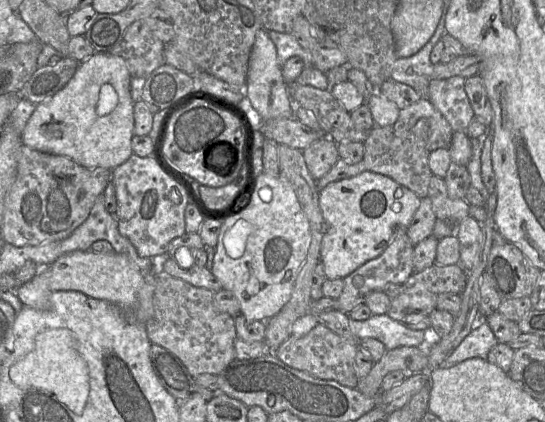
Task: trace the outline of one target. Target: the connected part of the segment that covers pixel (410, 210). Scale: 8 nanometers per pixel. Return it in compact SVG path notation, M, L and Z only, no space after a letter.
M364 171L356 176L331 182L318 192L318 203L324 219L324 235L320 244L319 261L324 267L326 279L345 278L367 261L378 257L386 249L391 241L392 235L397 228L407 228L420 205L421 199L407 187L398 184L391 178L379 173Z

